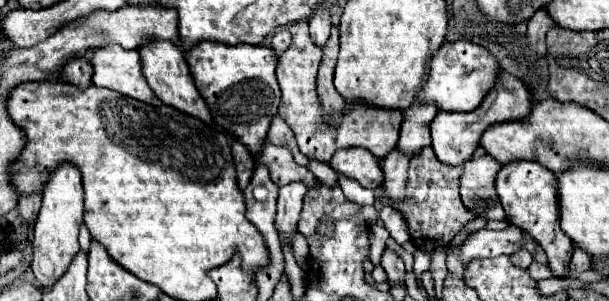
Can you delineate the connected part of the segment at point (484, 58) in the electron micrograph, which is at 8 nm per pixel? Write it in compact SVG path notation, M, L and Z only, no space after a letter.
M453 41L445 43L431 61L429 81L417 97L417 103L435 103L441 111L471 111L477 109L483 97L491 91L501 73L499 61L485 47L471 41Z

